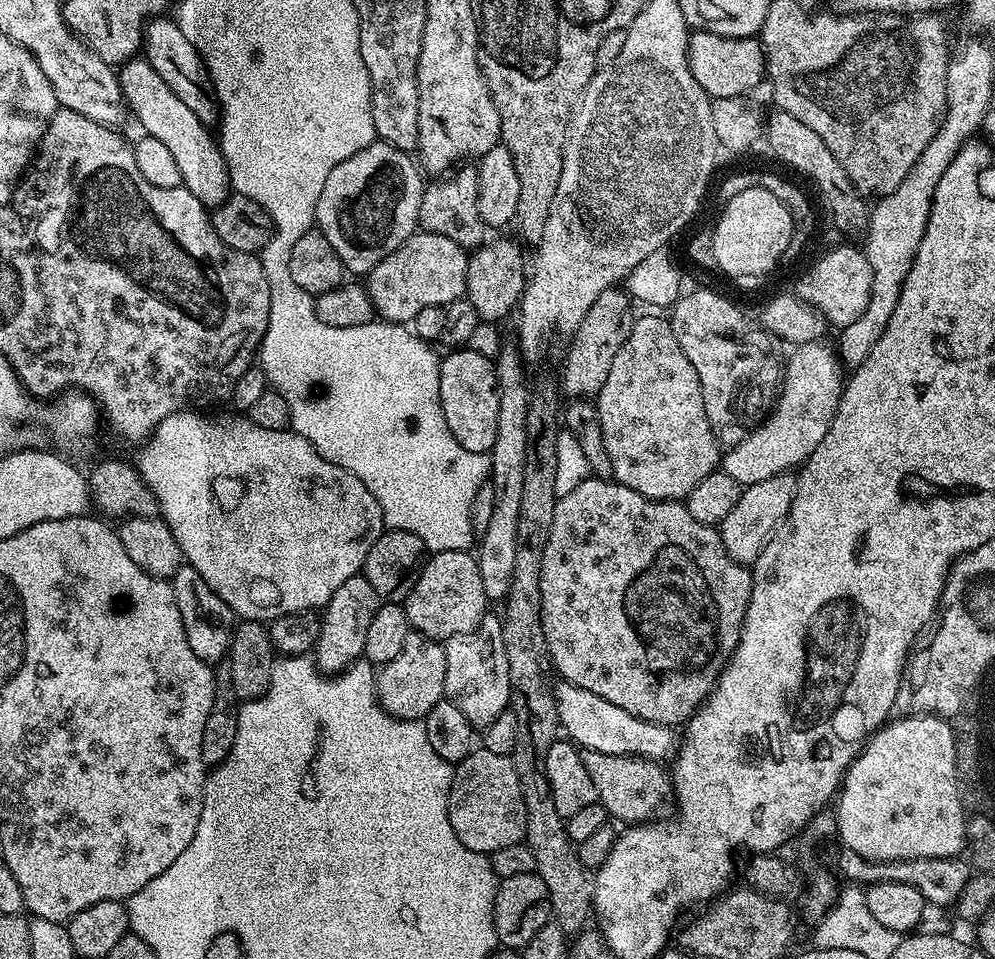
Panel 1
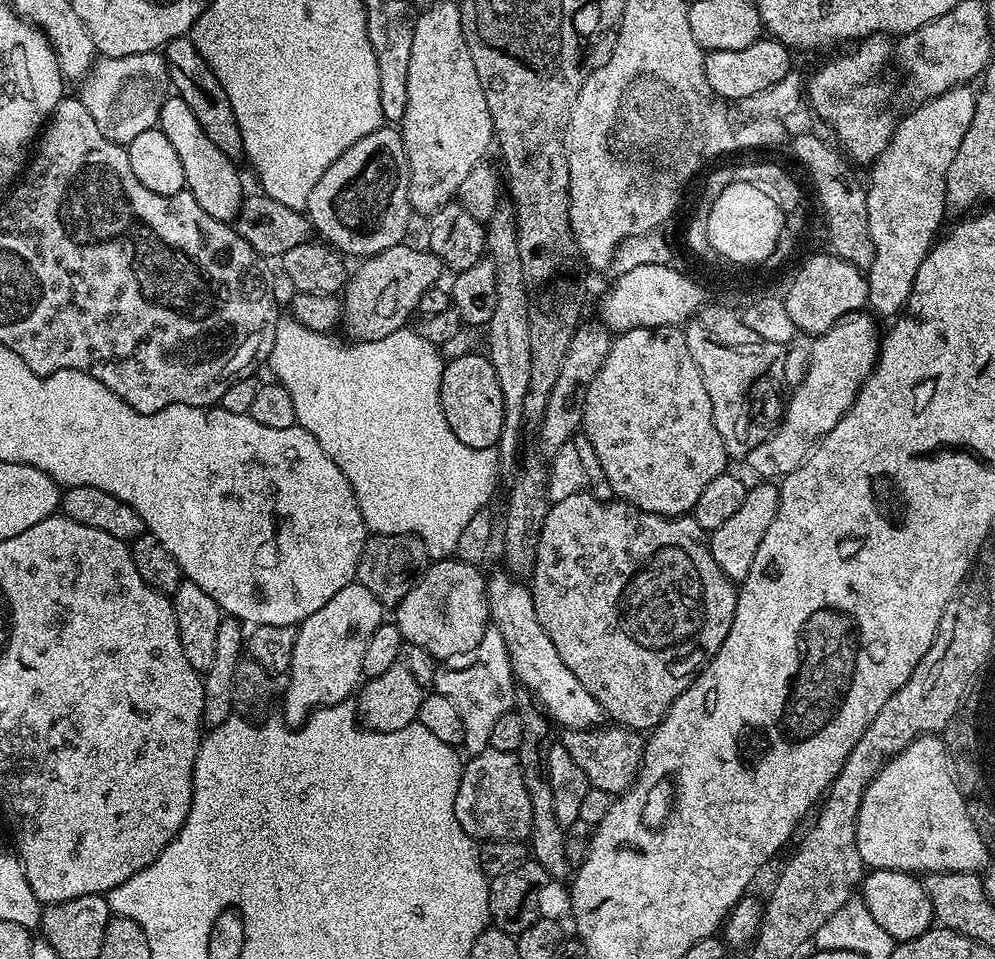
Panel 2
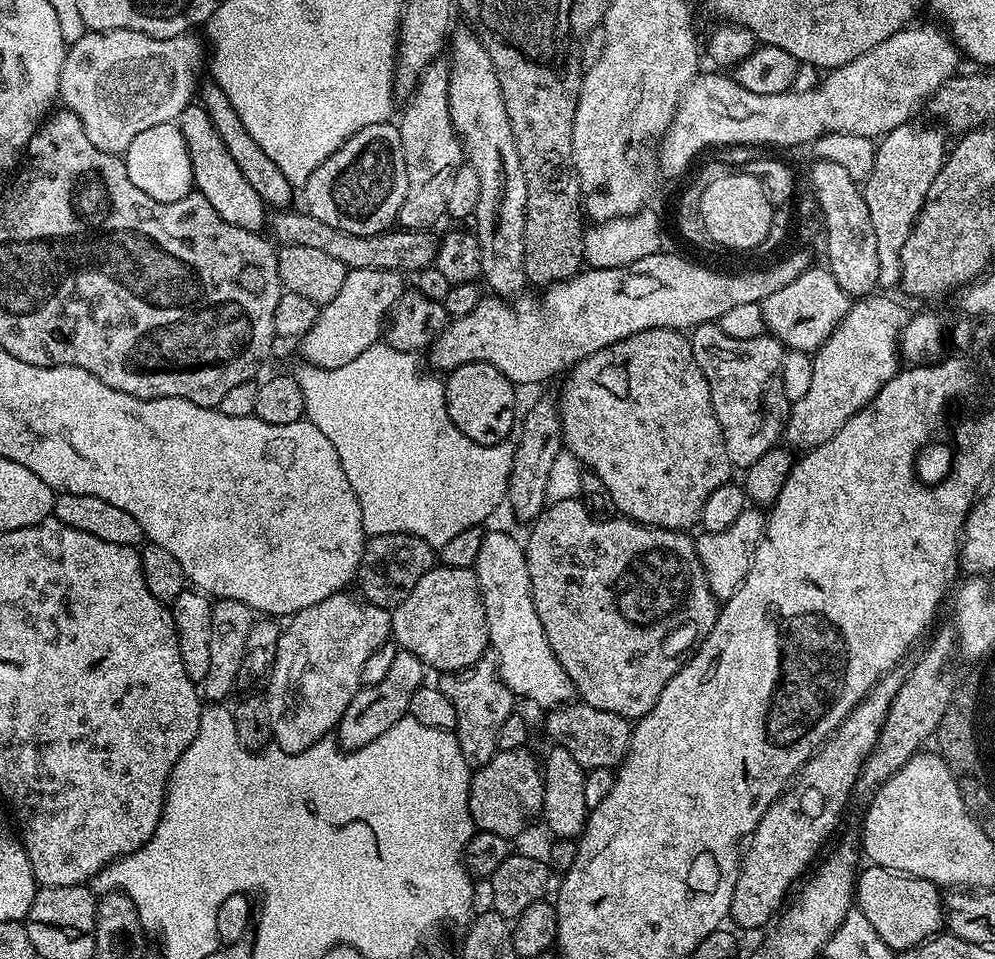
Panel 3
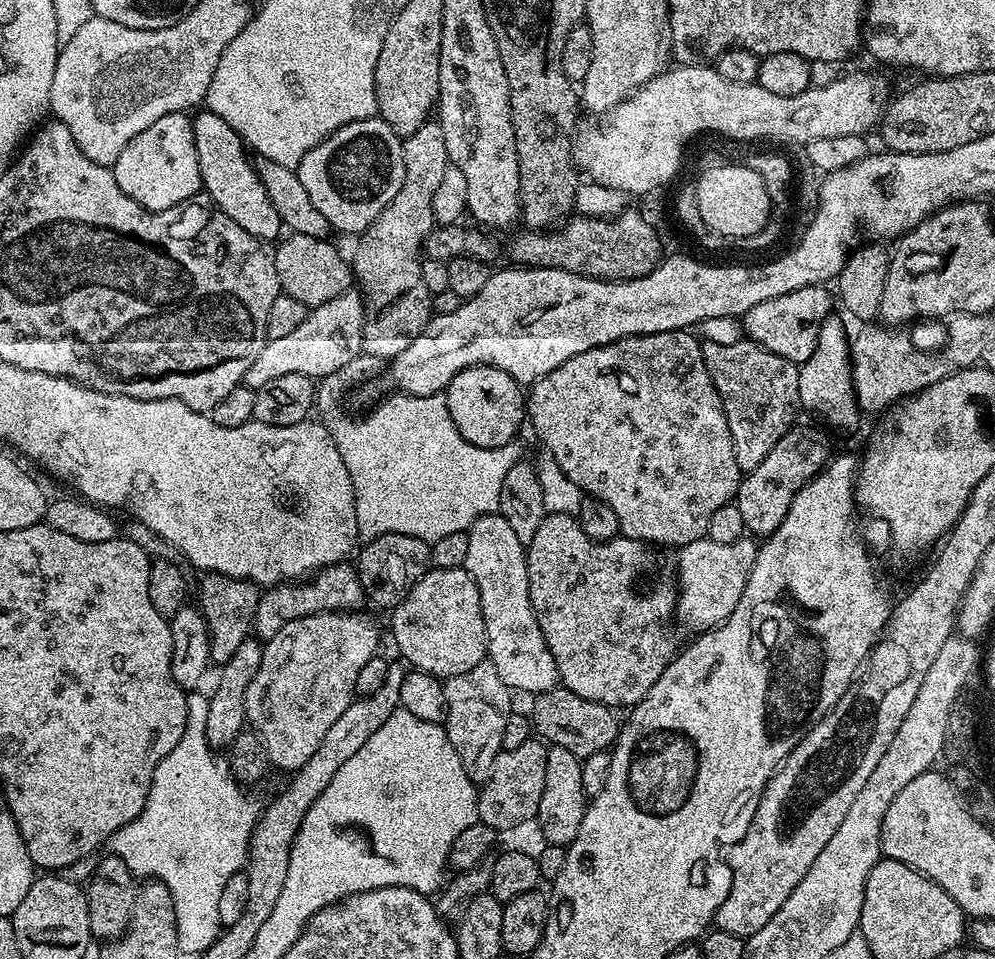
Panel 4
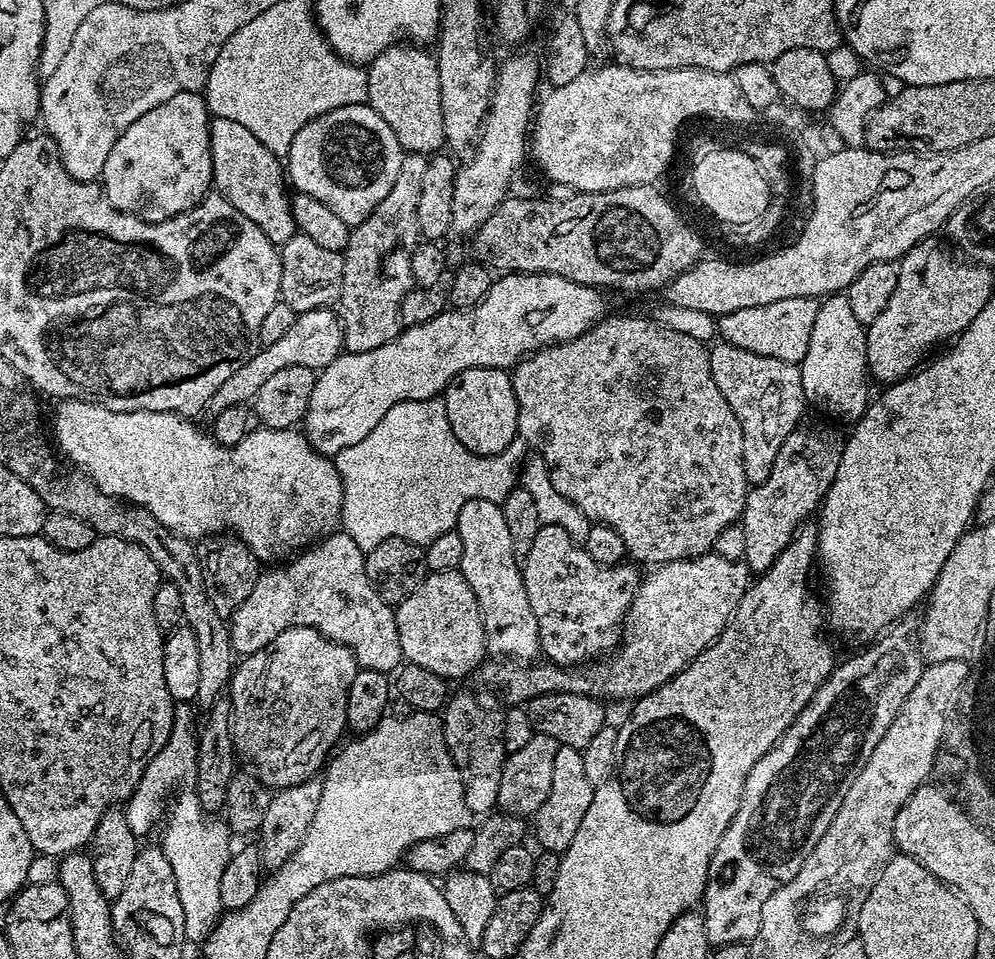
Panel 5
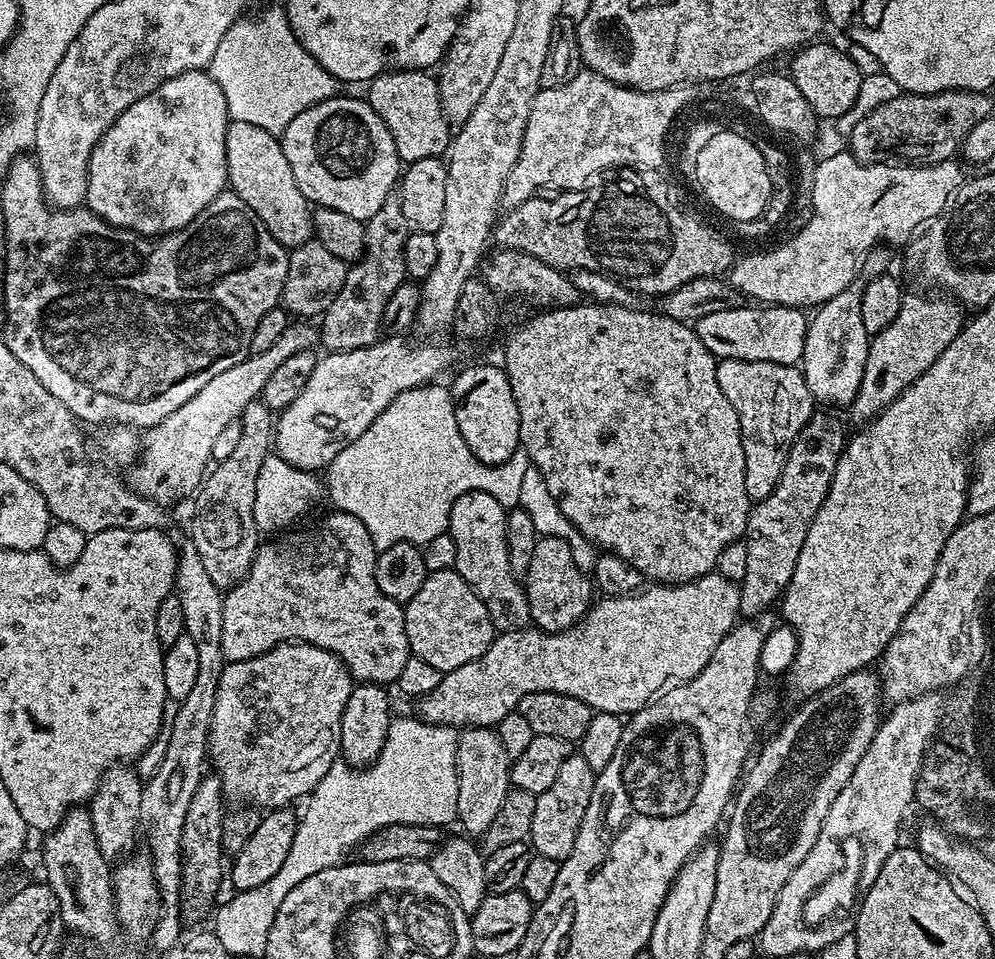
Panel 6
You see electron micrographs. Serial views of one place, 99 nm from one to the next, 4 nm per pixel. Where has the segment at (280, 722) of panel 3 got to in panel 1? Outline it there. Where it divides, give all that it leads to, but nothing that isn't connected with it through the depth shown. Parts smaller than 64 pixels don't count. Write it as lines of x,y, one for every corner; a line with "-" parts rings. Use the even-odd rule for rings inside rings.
364,575
350,578
350,582
342,582
338,590
334,590
334,598
324,605
320,622
320,633
316,639
314,659
316,667
324,674
339,674
350,664
356,663
364,655
366,634
370,622
382,601
376,595
374,586
366,582

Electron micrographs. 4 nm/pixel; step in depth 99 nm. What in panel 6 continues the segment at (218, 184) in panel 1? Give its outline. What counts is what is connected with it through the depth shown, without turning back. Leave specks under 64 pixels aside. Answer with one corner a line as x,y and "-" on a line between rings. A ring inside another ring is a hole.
229,119
228,129
226,130
226,170
228,171
228,182
231,191
238,194
238,198
242,198
242,202
246,202
246,206
250,206
250,210
254,210
254,214
258,214
258,218
262,222
262,226
266,226
266,230
270,230
272,237
289,250
302,246
305,242
313,239
312,230
312,214
313,209
310,207
308,200
302,194
302,190
298,190
298,182
294,182
294,170
290,170
290,162
286,162
286,154
280,145
280,136
270,130
262,130
262,126
253,126
250,122
238,122

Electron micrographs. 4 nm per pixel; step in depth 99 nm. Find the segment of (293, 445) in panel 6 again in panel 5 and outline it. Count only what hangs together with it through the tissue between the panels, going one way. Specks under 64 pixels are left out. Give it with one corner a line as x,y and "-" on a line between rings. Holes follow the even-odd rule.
510,272
501,275
499,278
493,279
486,298
482,298
482,302
476,304
473,308
445,310
442,314
438,314
438,318
434,318
430,322
422,322
422,326
404,328
390,342
386,342
386,346
378,346
378,350
366,350
365,352
343,351
338,358
334,358
334,362
330,362
324,368
319,369
316,385
314,386
314,394
310,398
310,406
306,410
302,421
302,431
308,437
308,441
314,446
316,452
321,452
323,456
329,458
335,458
339,452
346,450
346,446
354,446
354,442
362,442
362,438
366,438
366,434
370,434
370,430
374,430
374,426
378,426
378,422
382,422
382,418
386,418
386,414
390,414
390,410
394,410
394,406
398,406
407,400
437,399
453,378
458,374
462,374
462,370
474,370
475,368
503,368
511,370
524,357
532,355
539,348
546,348
550,344
561,344
563,340
578,338
586,330
593,328
598,321
603,320
609,311
603,295
605,296
605,293
599,287
590,284
579,284
561,276
551,276
548,272

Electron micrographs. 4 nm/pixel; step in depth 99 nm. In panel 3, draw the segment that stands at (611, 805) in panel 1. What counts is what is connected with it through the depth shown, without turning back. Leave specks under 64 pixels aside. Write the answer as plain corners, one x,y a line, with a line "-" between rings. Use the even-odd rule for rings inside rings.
569,702
553,708
547,713
544,728
548,731
551,743
557,748
570,750
574,762
586,770
590,768
611,768
619,766
630,746
633,725
624,716
598,710
583,702

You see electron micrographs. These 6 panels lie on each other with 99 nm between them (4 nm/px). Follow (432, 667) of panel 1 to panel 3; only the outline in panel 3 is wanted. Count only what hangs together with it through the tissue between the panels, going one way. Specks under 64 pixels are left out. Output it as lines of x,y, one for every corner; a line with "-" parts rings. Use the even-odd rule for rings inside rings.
403,650
396,651
394,663
390,665
386,678
382,678
382,682
377,684
361,687
337,722
334,736
341,749
355,752
357,748
374,742
374,738
389,735
401,723
399,720
408,716
410,698
414,698
414,690
425,687
424,672
426,673
426,666
418,657

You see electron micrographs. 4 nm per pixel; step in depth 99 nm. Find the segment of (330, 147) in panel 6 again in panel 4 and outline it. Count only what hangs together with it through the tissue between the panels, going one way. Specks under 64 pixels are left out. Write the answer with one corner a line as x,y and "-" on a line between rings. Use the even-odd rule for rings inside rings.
373,118
350,122
331,132
322,142
318,142
318,146
314,146
314,150
310,150
306,154
306,158
302,158
302,162
297,166
295,172
298,174
302,186
306,186
306,194
310,194
310,202
314,202
314,206
318,206
318,210
325,215
326,222
330,222
337,233
359,234
372,225
378,218
378,214
382,214
382,210
386,210
386,206
394,198
394,194
398,194
398,190
402,190
404,146
401,137
396,136
394,130
390,130
390,126
386,126
384,120

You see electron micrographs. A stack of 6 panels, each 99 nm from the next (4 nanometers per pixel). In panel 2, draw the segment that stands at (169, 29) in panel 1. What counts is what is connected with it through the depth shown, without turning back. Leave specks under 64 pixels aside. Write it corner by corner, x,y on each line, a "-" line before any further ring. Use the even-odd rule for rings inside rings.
180,36
165,44
162,55
168,63
171,91
180,96
186,106
190,106
194,118
198,118
198,126
202,126
202,134
206,134
206,138
210,138
210,142
214,142
222,154
239,161
244,156
244,143
238,130
238,118
234,118
234,106
230,106
230,97
226,90
222,90
222,82
218,82
218,78
214,78
214,70
206,66
206,58
198,54
194,42
188,36

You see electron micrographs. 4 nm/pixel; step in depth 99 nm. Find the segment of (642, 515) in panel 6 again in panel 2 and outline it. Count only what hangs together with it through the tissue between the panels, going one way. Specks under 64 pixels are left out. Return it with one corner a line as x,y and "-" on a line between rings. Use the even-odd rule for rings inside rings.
680,326
635,328
613,339
602,370
598,370
594,382
590,382
590,390
586,390
582,434
590,438
598,462
602,462
606,478
610,478
613,497
659,516
689,515
702,490
706,490
706,482
718,478
730,464
722,434
718,434
718,426
714,426
706,382
702,382
698,362
690,358
690,346
686,346

